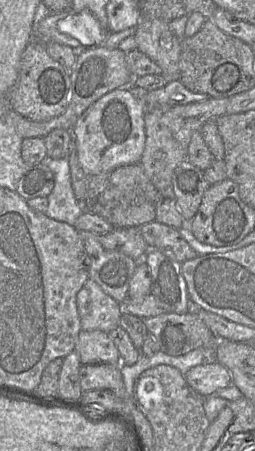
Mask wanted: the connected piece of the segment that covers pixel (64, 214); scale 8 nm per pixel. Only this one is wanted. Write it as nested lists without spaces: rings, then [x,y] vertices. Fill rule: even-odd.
[[[47,156],[44,163],[54,177],[54,186],[47,196],[48,206],[44,214],[56,221],[74,226],[84,212],[84,206],[75,197],[68,158],[53,159]]]

